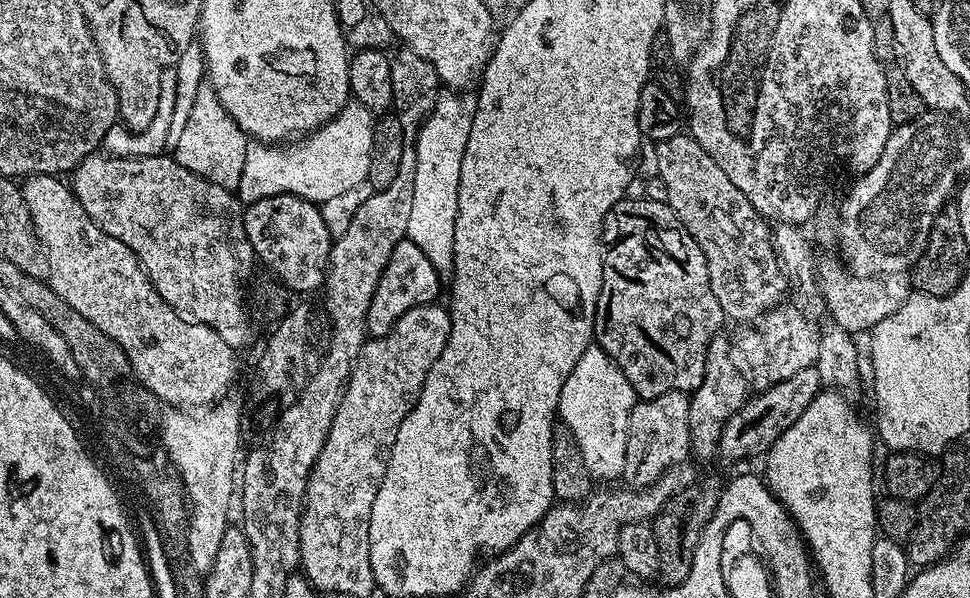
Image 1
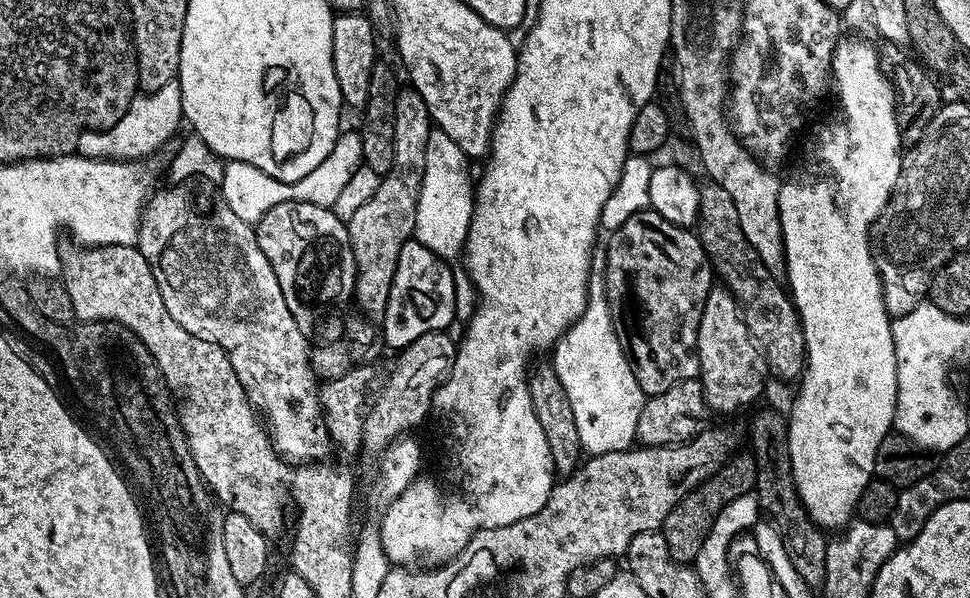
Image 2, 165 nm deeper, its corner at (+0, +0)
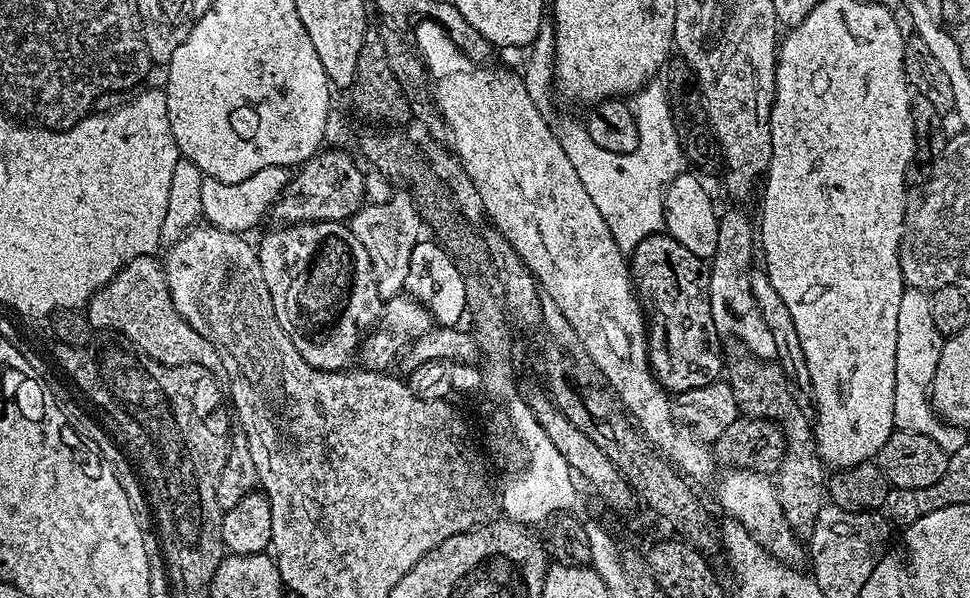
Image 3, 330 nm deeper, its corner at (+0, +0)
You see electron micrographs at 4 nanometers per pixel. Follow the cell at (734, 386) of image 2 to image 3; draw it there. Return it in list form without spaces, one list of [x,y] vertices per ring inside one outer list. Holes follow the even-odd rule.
[[[732,208],[729,212],[721,211],[718,220],[717,249],[710,259],[708,270],[708,301],[710,314],[716,323],[716,333],[722,338],[731,338],[735,343],[750,350],[763,360],[776,360],[776,347],[770,329],[754,302],[754,290],[750,278],[754,271],[752,265],[752,248],[757,247],[758,240],[754,235],[754,220],[744,212]],[[732,336],[732,337],[728,337]]]

